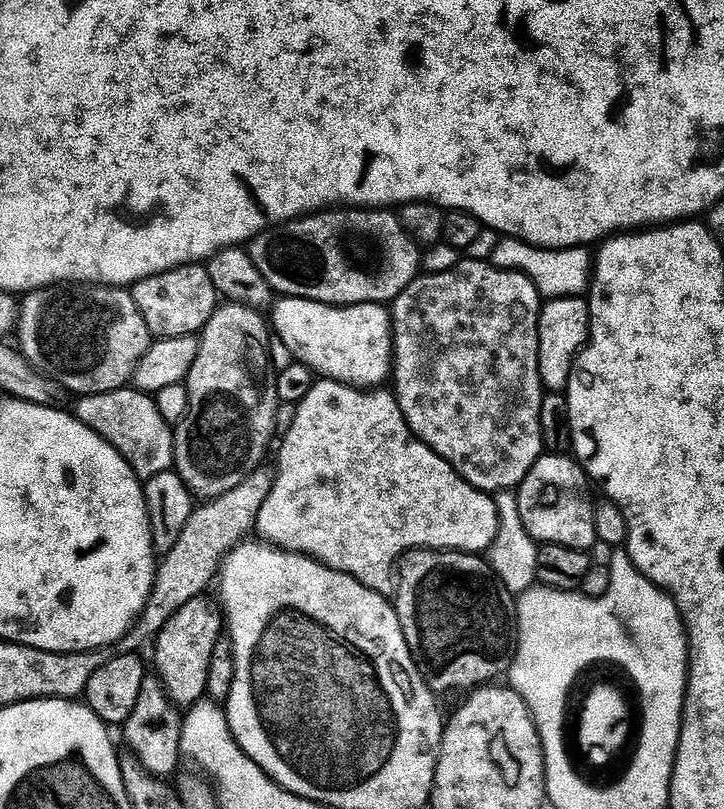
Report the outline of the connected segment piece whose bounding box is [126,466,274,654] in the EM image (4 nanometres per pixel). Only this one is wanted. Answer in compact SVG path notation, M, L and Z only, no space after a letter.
M261 466L253 470L241 484L234 486L234 490L222 494L217 500L201 503L201 508L199 505L193 511L190 522L186 522L186 530L182 530L182 538L174 542L174 550L170 550L170 554L166 554L159 561L156 581L148 604L126 637L129 653L139 653L139 648L147 640L148 643L155 641L166 622L170 622L170 618L174 618L174 614L178 614L182 606L186 606L191 600L201 599L207 593L204 591L211 580L213 583L217 579L225 556L241 542L242 538L249 535L248 531L256 528L258 514L266 498L270 498L273 479L273 469Z

